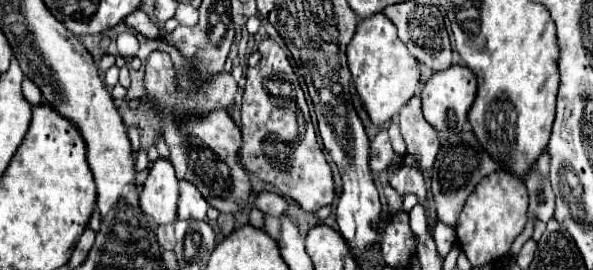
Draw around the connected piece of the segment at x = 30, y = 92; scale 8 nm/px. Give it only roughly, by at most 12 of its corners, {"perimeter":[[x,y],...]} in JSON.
{"perimeter":[[27,76],[23,78],[23,96],[35,104],[41,102],[41,90]]}

